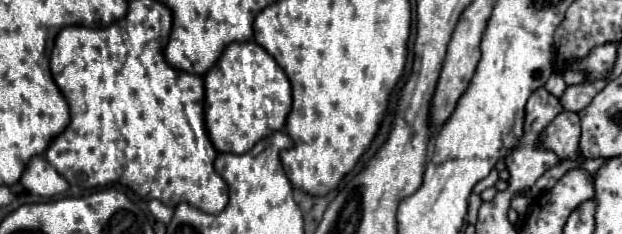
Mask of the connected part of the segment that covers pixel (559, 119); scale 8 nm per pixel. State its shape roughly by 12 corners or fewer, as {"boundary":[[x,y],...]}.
{"boundary":[[561,112],[543,130],[541,148],[561,160],[579,156],[579,116]]}

